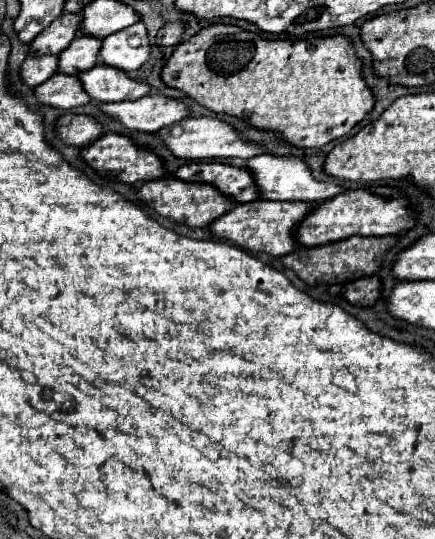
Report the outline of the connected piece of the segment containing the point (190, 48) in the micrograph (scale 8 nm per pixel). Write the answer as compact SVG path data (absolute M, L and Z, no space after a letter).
M215 23L177 45L161 79L215 113L243 115L253 127L279 131L291 145L323 147L347 135L373 109L377 97L361 73L363 63L345 35L263 39L237 25Z

